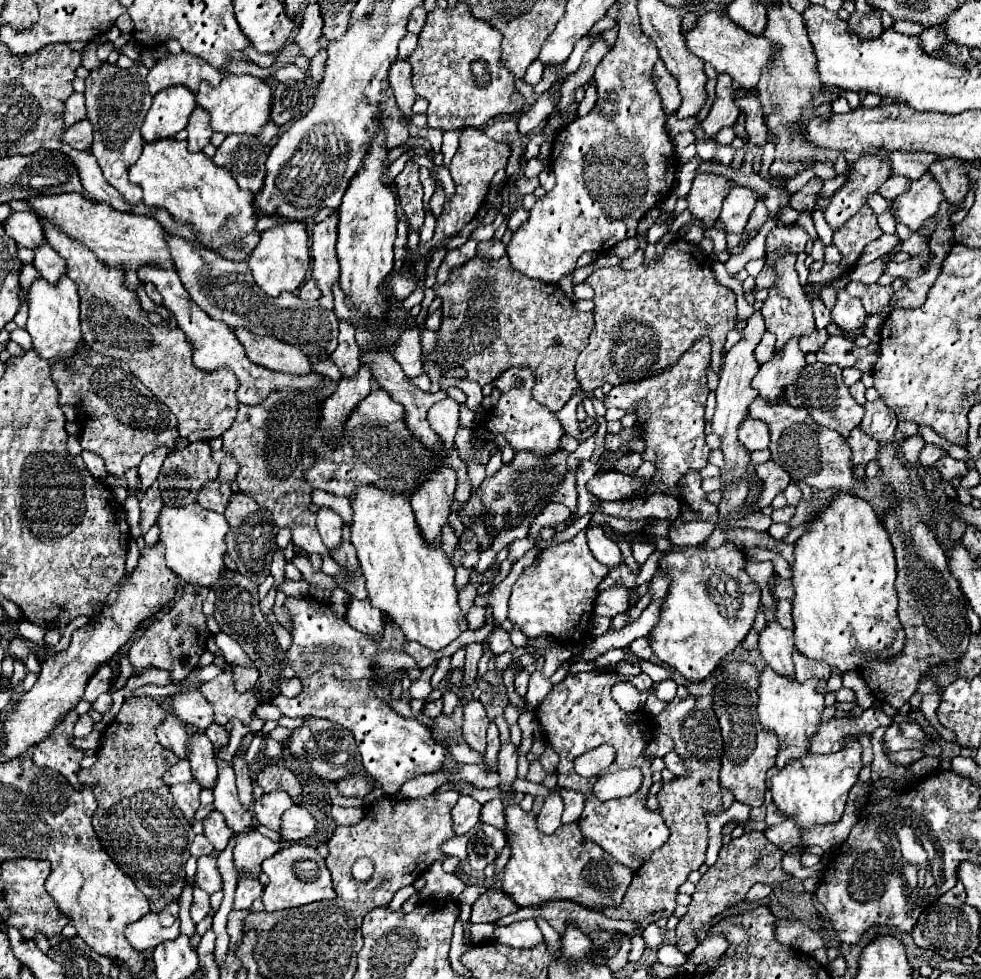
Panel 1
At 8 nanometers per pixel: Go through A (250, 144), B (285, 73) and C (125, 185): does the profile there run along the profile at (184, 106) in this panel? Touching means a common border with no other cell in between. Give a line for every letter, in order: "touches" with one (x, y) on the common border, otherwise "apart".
A: apart
B: apart
C: touches (144, 119)

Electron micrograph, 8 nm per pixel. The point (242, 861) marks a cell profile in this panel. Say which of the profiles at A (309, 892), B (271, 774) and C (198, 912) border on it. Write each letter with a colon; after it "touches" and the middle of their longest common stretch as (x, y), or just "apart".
A: touches (267, 858)
B: apart
C: apart

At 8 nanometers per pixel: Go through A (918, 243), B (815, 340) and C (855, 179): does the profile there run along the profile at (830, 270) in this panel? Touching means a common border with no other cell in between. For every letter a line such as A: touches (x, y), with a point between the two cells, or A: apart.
A: apart
B: apart
C: touches (849, 218)

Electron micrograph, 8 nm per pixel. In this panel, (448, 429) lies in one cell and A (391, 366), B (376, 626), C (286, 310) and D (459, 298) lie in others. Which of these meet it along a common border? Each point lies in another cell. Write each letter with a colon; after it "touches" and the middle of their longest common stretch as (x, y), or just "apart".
A: touches (429, 424)
B: apart
C: apart
D: apart

